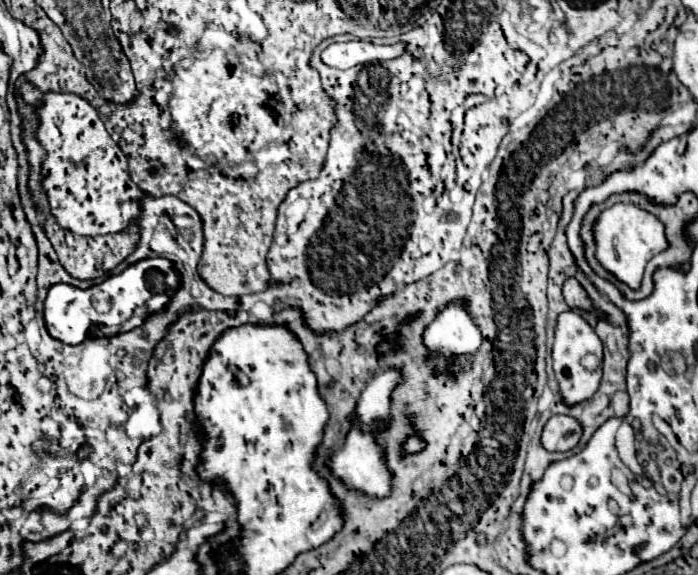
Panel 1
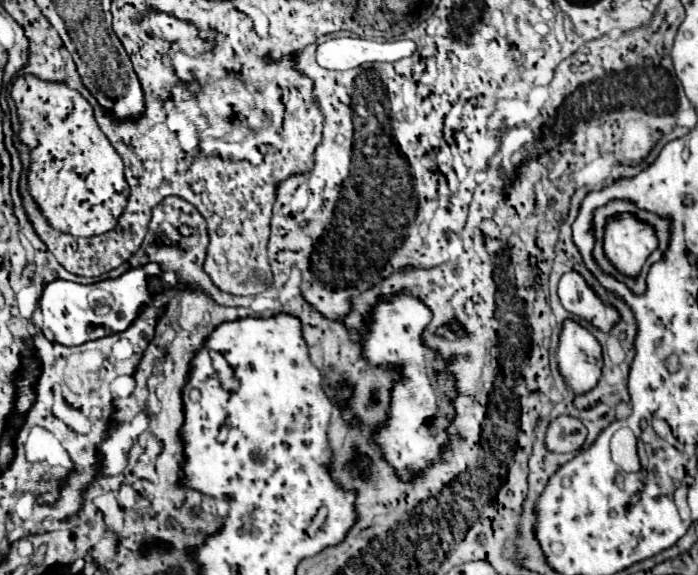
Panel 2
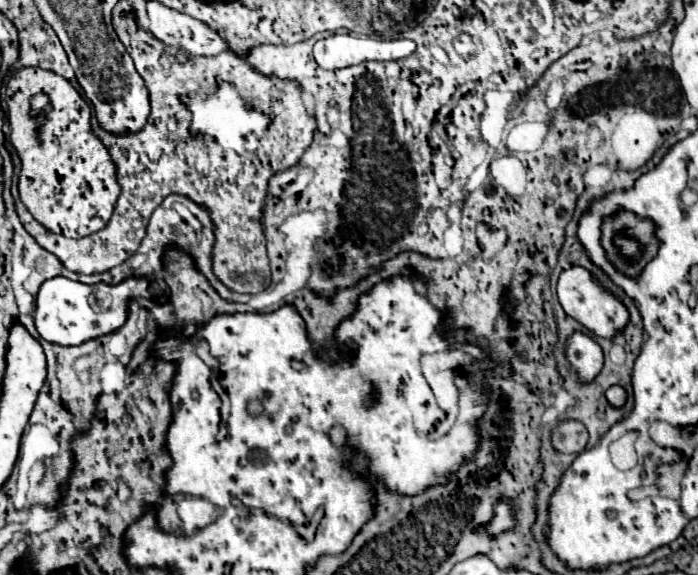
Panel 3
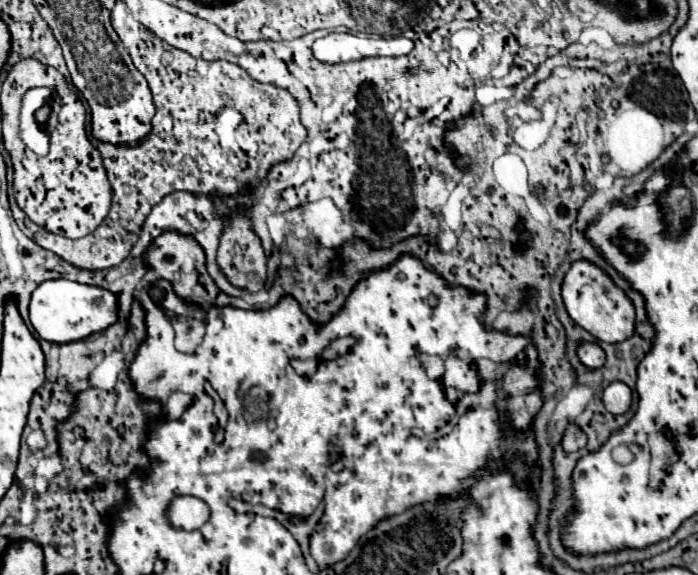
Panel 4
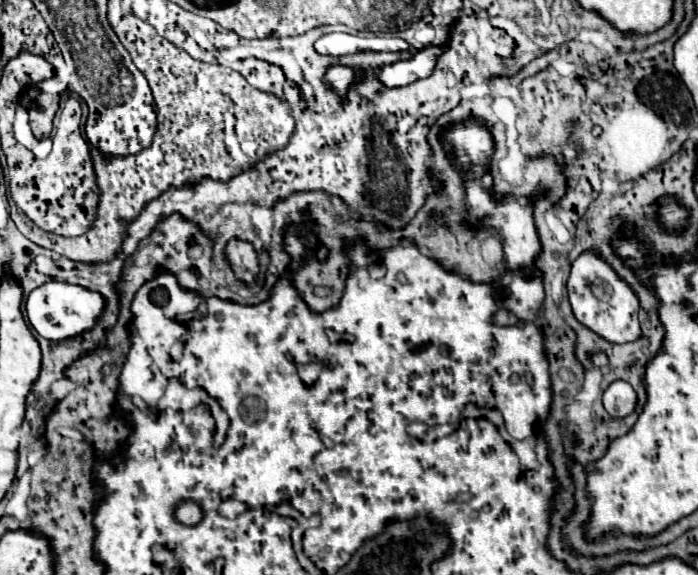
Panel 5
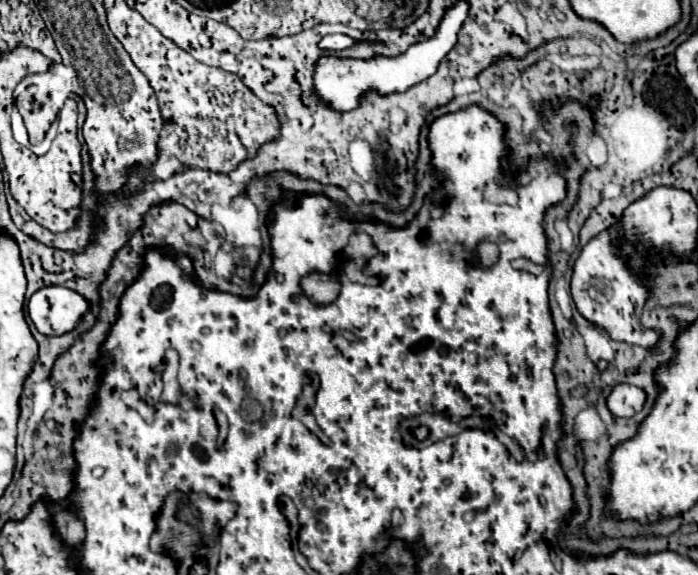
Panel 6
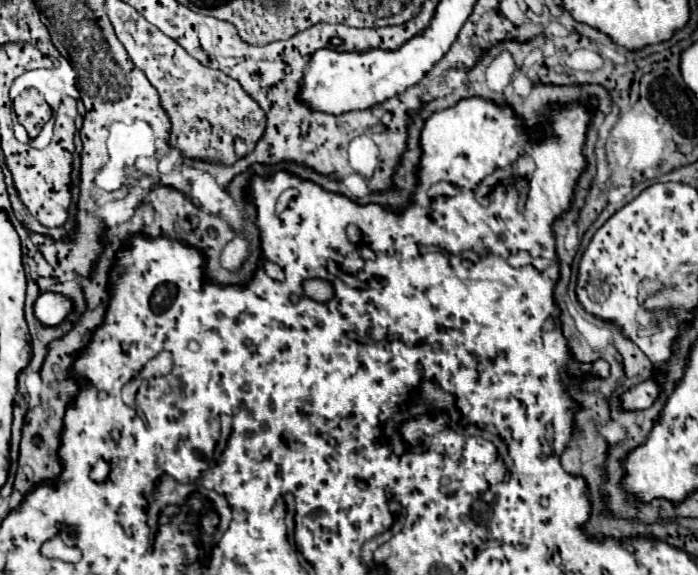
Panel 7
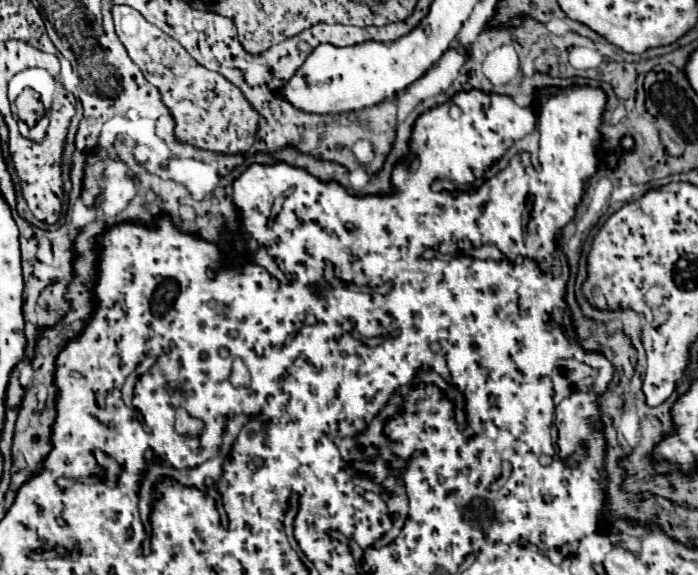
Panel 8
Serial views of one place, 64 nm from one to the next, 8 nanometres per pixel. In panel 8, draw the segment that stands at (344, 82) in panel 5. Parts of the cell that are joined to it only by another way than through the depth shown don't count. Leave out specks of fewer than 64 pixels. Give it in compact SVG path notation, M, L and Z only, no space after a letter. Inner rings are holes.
M420 22L420 26L414 28L408 36L402 36L392 44L366 42L348 48L320 44L306 58L306 62L300 66L296 76L282 88L282 96L288 102L292 102L296 108L316 114L342 114L350 110L376 106L382 100L388 100L394 94L406 90L414 80L426 74L442 58L442 54L454 44L458 32L444 34L444 38L440 38L440 48L424 48L422 46L424 36L426 34ZM368 94L372 94L370 100Z

